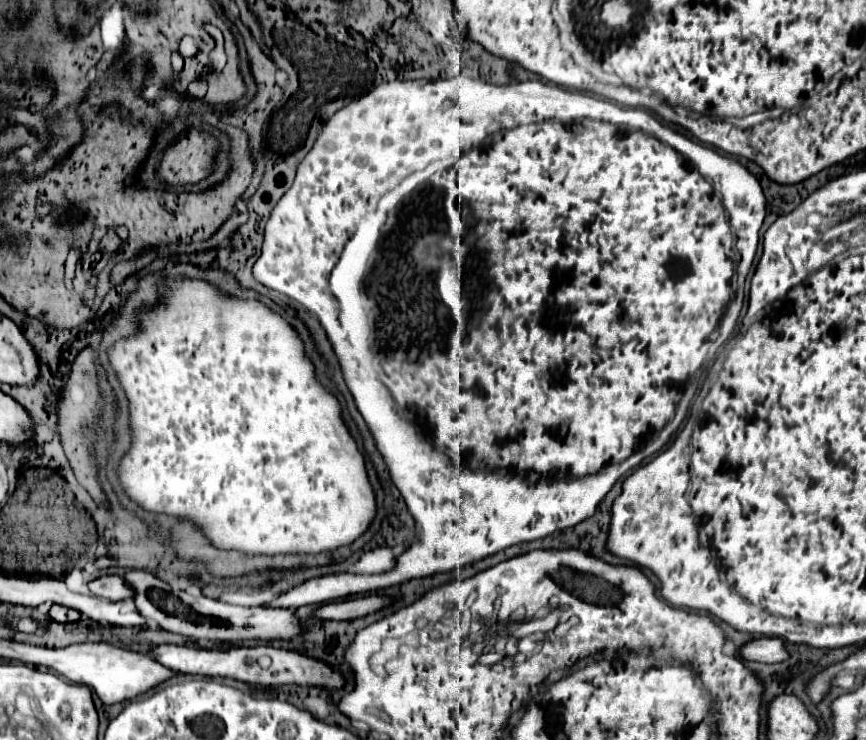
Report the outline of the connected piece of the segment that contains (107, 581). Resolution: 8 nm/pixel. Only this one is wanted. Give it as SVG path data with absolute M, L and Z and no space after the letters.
M121 575L99 577L89 583L89 591L109 601L123 601L123 599L129 599L131 595L135 597L135 589Z

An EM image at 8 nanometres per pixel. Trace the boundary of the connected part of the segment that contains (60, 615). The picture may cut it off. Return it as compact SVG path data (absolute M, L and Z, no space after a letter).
M51 605L49 617L59 623L71 623L71 621L79 621L79 611L63 607L63 605Z

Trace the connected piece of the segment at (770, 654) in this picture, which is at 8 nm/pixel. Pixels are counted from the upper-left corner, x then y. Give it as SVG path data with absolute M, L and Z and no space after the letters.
M755 639L739 649L739 657L745 661L761 661L761 663L779 663L787 659L787 651L779 639Z

